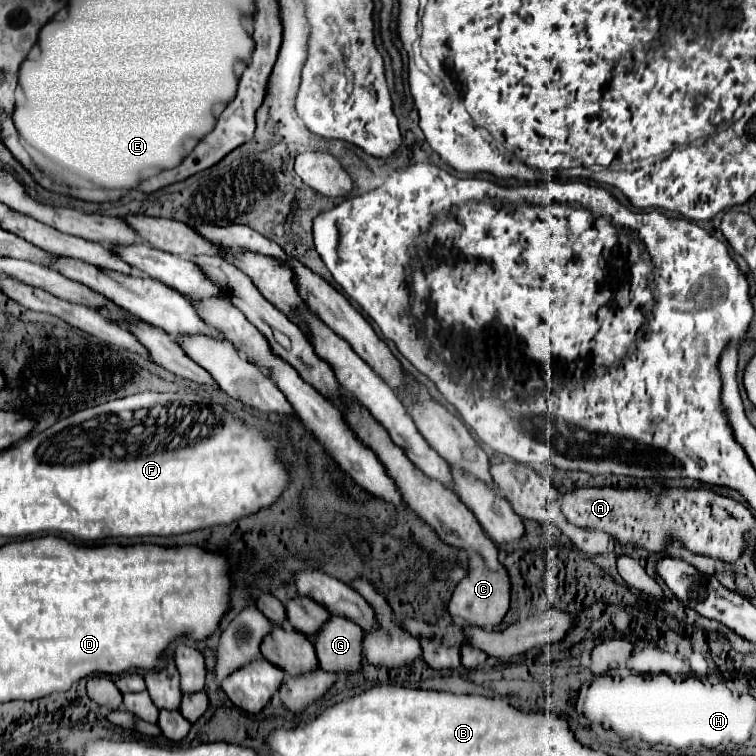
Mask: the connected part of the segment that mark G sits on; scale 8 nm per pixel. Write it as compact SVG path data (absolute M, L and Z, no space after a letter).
M331 615L323 627L311 635L319 667L327 671L357 671L361 665L363 629L353 621Z

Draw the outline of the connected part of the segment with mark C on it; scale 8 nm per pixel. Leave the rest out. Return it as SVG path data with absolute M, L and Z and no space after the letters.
M345 413L345 417L347 417L347 423L351 425L351 429L355 429L355 435L361 437L361 441L377 453L379 461L385 463L385 469L397 481L397 487L401 489L405 503L427 525L431 525L435 529L435 533L439 535L441 541L467 553L467 561L469 561L467 573L453 591L453 597L449 601L449 613L457 619L467 621L469 625L497 627L507 613L507 611L503 611L503 605L507 607L511 603L509 573L497 559L497 545L491 541L491 537L487 537L487 533L483 531L483 527L479 525L475 515L461 503L461 499L455 493L451 493L449 489L439 485L439 481L429 481L429 477L423 477L423 473L419 473L419 469L415 469L415 465L411 465L411 461L403 453L403 449L399 449L387 437L387 431L383 431L379 427L379 423L375 423L371 413L367 413L367 417L351 417L351 413Z

